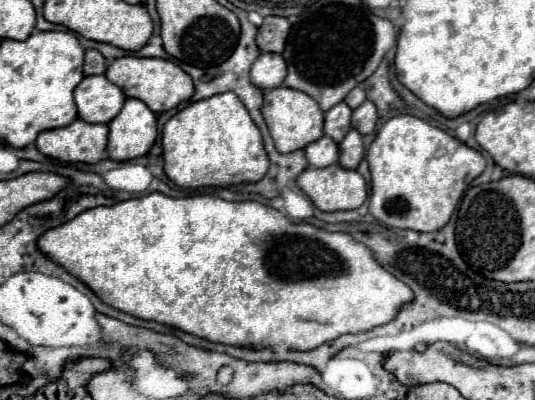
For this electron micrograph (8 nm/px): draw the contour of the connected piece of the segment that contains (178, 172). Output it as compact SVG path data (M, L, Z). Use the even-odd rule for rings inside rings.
M233 91L195 101L181 109L165 123L161 145L165 173L179 187L227 187L245 181L259 181L269 167L261 131Z

